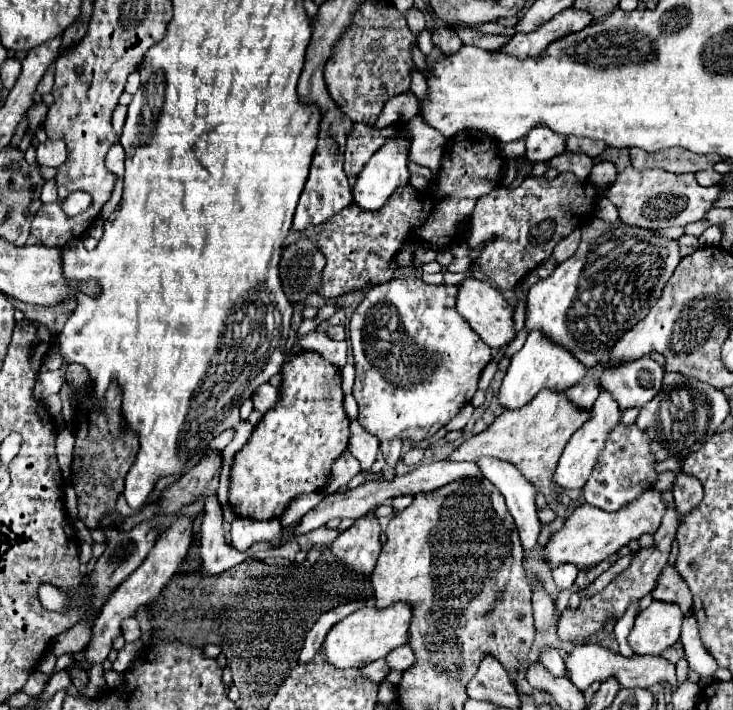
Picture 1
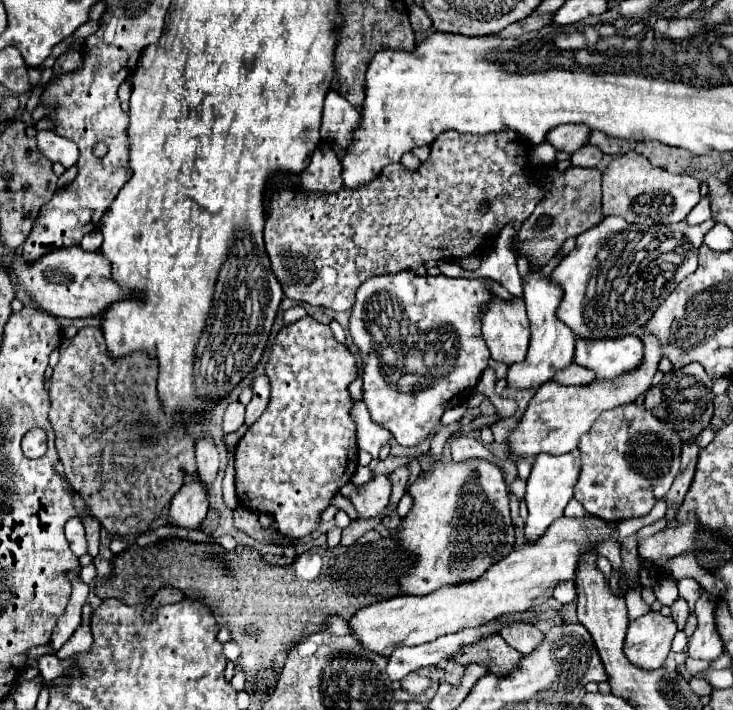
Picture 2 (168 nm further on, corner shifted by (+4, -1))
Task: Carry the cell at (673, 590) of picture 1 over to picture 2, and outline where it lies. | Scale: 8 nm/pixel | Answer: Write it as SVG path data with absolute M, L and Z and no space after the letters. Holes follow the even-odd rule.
M678 598L678 600L670 606L670 616L672 616L674 622L678 624L678 628L684 628L688 614L690 614L690 608L688 608L688 604L686 604L684 598Z

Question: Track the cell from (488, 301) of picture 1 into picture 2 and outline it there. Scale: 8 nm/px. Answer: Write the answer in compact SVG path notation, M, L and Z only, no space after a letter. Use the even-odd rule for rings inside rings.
M498 296L490 298L490 302L486 302L480 308L480 324L482 324L482 338L484 338L486 346L490 348L490 354L494 360L502 360L506 364L524 360L526 344L530 338L530 328L528 328L522 298L512 298L512 300L504 300Z

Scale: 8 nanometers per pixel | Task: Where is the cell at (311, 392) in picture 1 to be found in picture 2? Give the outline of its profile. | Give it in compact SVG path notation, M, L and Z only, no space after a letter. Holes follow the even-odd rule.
M304 316L302 320L284 326L276 336L272 354L266 362L266 376L272 386L268 408L238 442L236 496L240 506L258 514L270 514L284 536L302 538L318 528L322 510L352 478L358 466L356 426L350 418L352 398L348 394L348 384L358 376L358 368L354 356L332 336L328 326Z

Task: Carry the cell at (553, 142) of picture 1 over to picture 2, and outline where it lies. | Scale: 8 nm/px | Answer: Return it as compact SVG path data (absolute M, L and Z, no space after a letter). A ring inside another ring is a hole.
M570 124L570 126L558 126L558 128L552 128L546 134L544 142L552 144L560 152L572 154L572 152L576 152L578 148L584 146L588 134L590 134L590 128L574 128L574 124Z

